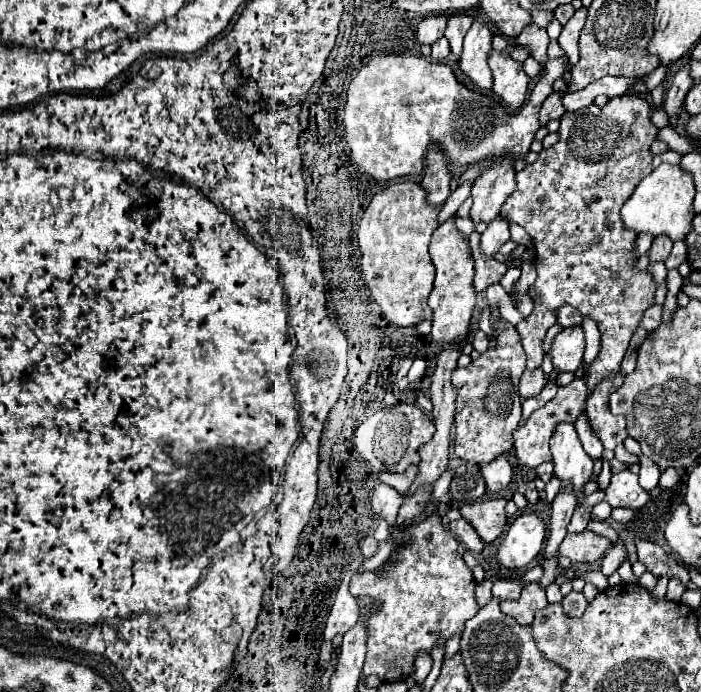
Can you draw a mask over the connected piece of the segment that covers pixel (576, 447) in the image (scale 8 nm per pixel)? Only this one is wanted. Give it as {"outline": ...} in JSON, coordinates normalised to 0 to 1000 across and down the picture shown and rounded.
{"outline":[[[795,613],[786,630],[786,656],[792,671],[792,685],[797,694],[812,694],[820,699],[823,723],[832,725],[829,705],[840,697],[846,682],[846,665],[832,650],[817,613]]]}

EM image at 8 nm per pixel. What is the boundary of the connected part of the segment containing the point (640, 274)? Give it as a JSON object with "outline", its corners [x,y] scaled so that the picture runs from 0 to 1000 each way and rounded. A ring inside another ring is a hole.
{"outline":[[[889,136],[872,142],[860,156],[843,150],[823,162],[809,162],[806,168],[800,168],[797,205],[789,214],[775,217],[760,237],[752,237],[743,249],[738,249],[735,254],[738,275],[723,286],[723,292],[715,301],[718,312],[729,315],[735,324],[752,332],[766,364],[763,419],[769,425],[769,436],[763,439],[760,454],[752,457],[749,465],[735,471],[743,486],[746,506],[752,512],[752,532],[760,535],[772,529],[775,520],[772,497],[780,477],[795,462],[792,457],[795,445],[800,445],[803,439],[815,439],[832,457],[846,460],[857,477],[860,503],[849,517],[849,523],[840,529],[840,538],[835,543],[840,569],[849,564],[852,555],[857,555],[863,546],[886,535],[886,520],[892,514],[903,480],[912,474],[920,448],[934,439],[937,410],[932,408],[932,396],[926,390],[906,387],[909,338],[892,332],[883,309],[886,298],[897,289],[909,266],[932,249],[929,240],[932,225],[926,220],[926,211],[937,199],[937,185],[929,179],[926,168],[929,156],[923,145],[906,136]]]}

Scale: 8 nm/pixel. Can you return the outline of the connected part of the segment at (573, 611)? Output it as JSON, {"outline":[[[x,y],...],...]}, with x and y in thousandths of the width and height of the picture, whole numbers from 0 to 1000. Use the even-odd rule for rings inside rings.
{"outline":[[[815,855],[815,858],[809,858],[800,873],[803,873],[806,887],[809,887],[809,890],[817,890],[817,893],[832,890],[832,884],[835,884],[835,879],[837,879],[837,867],[835,867],[835,861],[832,861],[829,855]]]}

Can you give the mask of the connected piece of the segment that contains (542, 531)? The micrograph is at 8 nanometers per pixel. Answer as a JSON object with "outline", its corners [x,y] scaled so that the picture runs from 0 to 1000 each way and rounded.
{"outline":[[[743,743],[715,777],[709,795],[712,815],[723,821],[749,821],[772,798],[780,775],[780,760],[769,743]]]}

